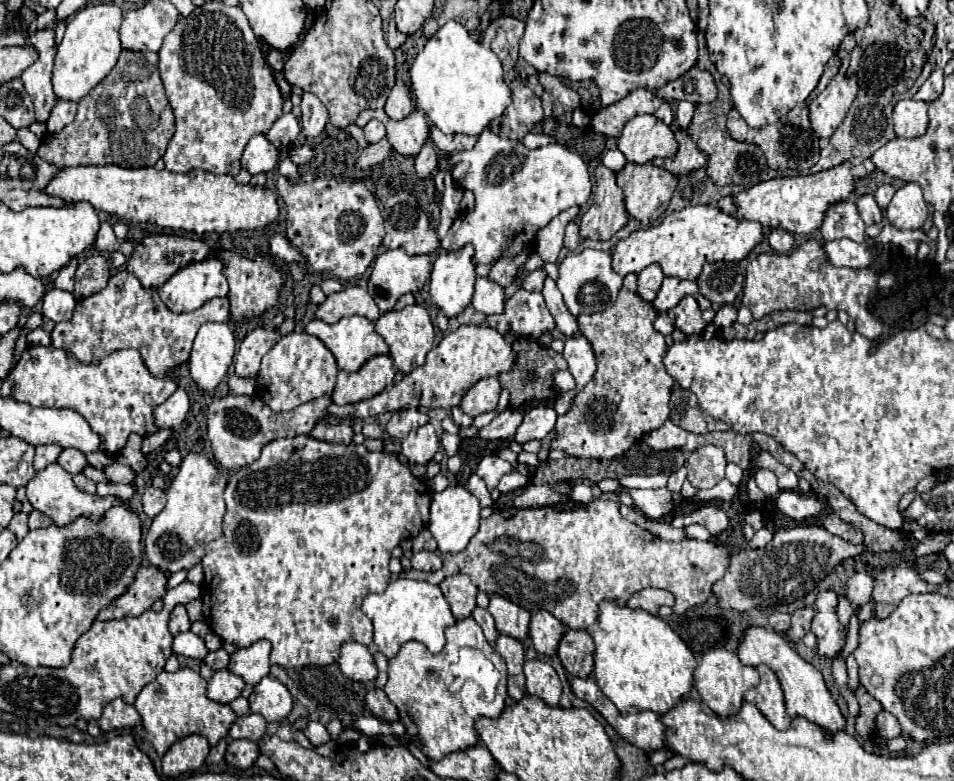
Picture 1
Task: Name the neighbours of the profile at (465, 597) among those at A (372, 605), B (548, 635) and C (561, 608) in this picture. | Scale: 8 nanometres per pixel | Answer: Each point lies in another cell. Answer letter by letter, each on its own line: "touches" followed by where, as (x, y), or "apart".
A: touches (447, 603)
B: apart
C: touches (469, 579)

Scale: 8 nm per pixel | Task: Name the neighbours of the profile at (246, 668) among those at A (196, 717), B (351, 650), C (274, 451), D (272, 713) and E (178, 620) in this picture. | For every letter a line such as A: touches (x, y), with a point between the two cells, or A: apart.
A: apart
B: apart
C: touches (257, 641)
D: touches (261, 679)
E: apart

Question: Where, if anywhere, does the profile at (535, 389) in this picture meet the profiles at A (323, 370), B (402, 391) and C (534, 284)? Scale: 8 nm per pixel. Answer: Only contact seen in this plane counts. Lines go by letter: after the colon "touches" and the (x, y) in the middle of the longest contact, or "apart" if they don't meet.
A: apart
B: touches (514, 363)
C: apart

